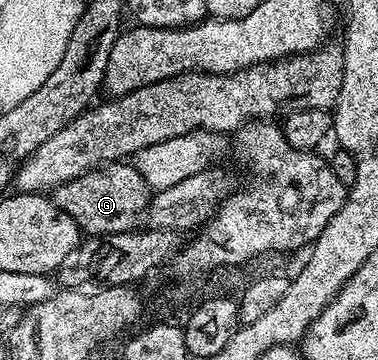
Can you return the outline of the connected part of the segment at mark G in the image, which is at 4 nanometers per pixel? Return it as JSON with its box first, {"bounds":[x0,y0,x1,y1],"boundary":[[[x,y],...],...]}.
{"bounds":[51,161,151,237],"boundary":[[[118,161],[95,167],[85,175],[59,184],[53,188],[51,198],[63,213],[76,221],[86,236],[100,237],[134,230],[149,208],[151,188],[132,162]]]}

